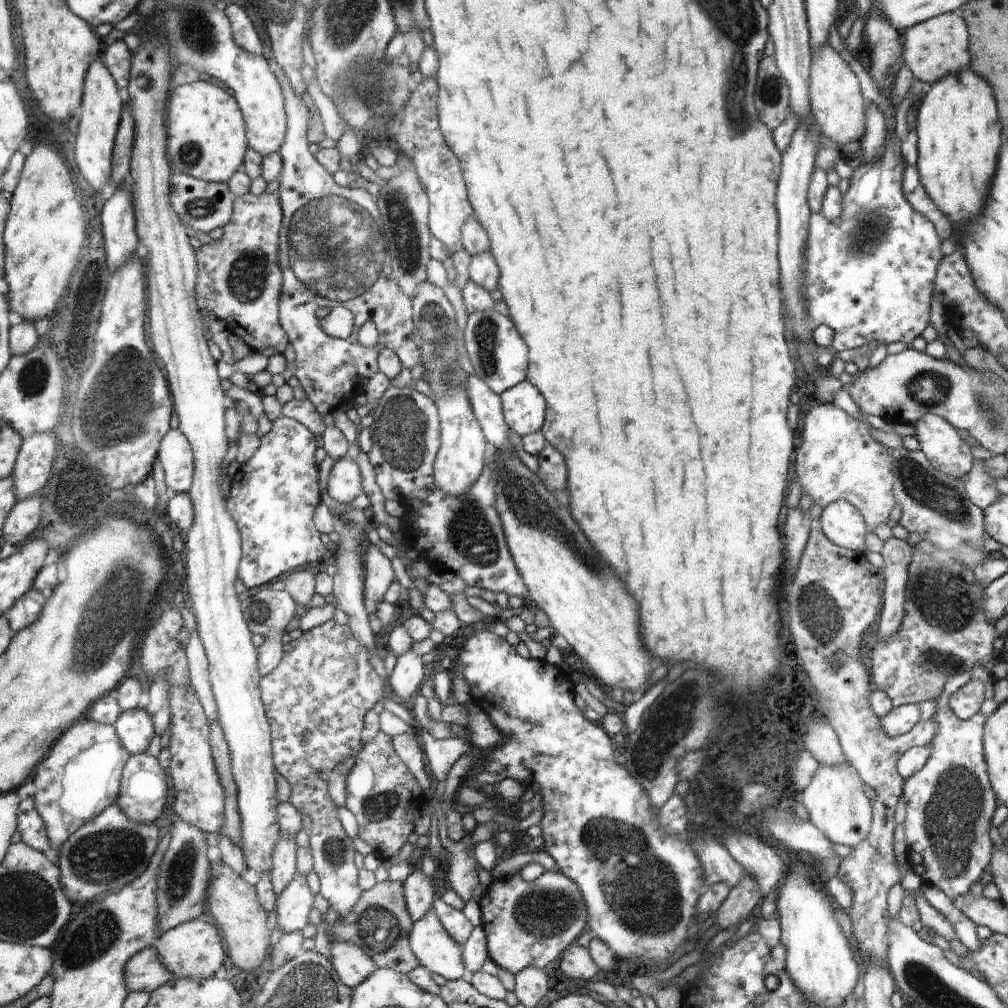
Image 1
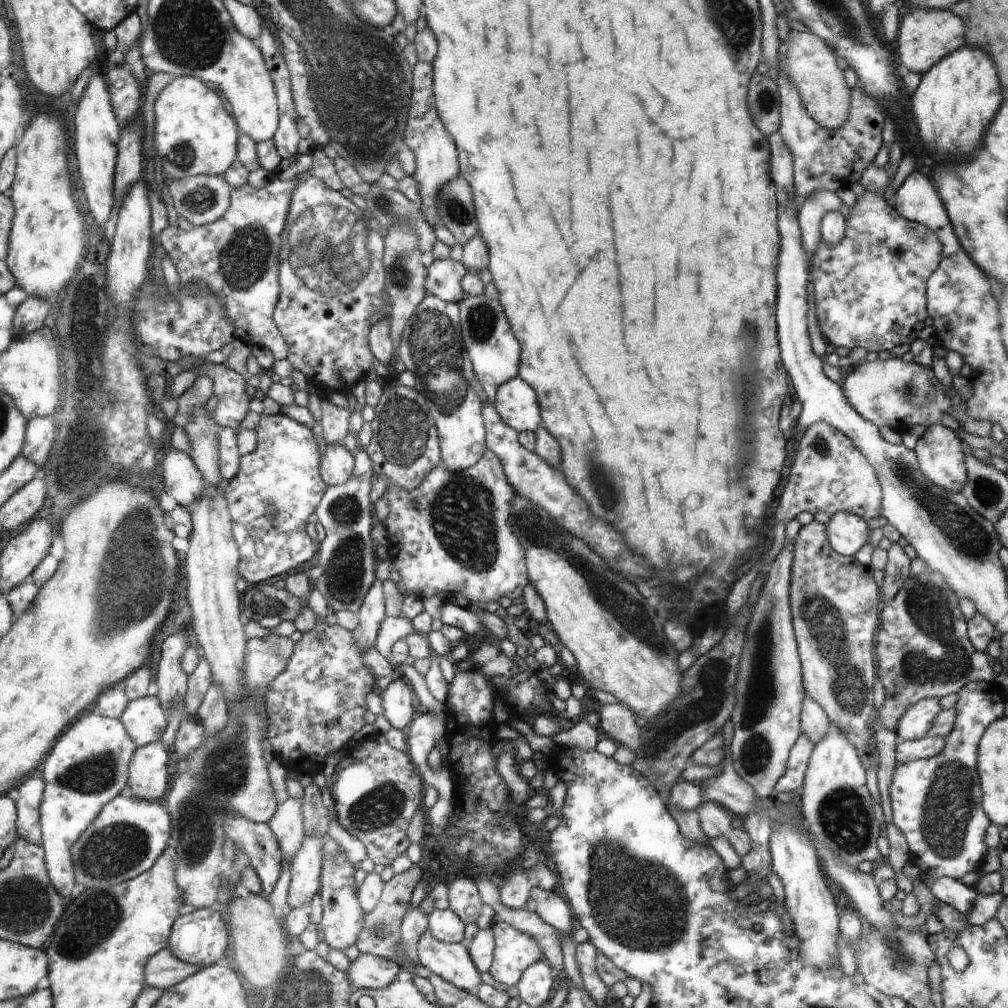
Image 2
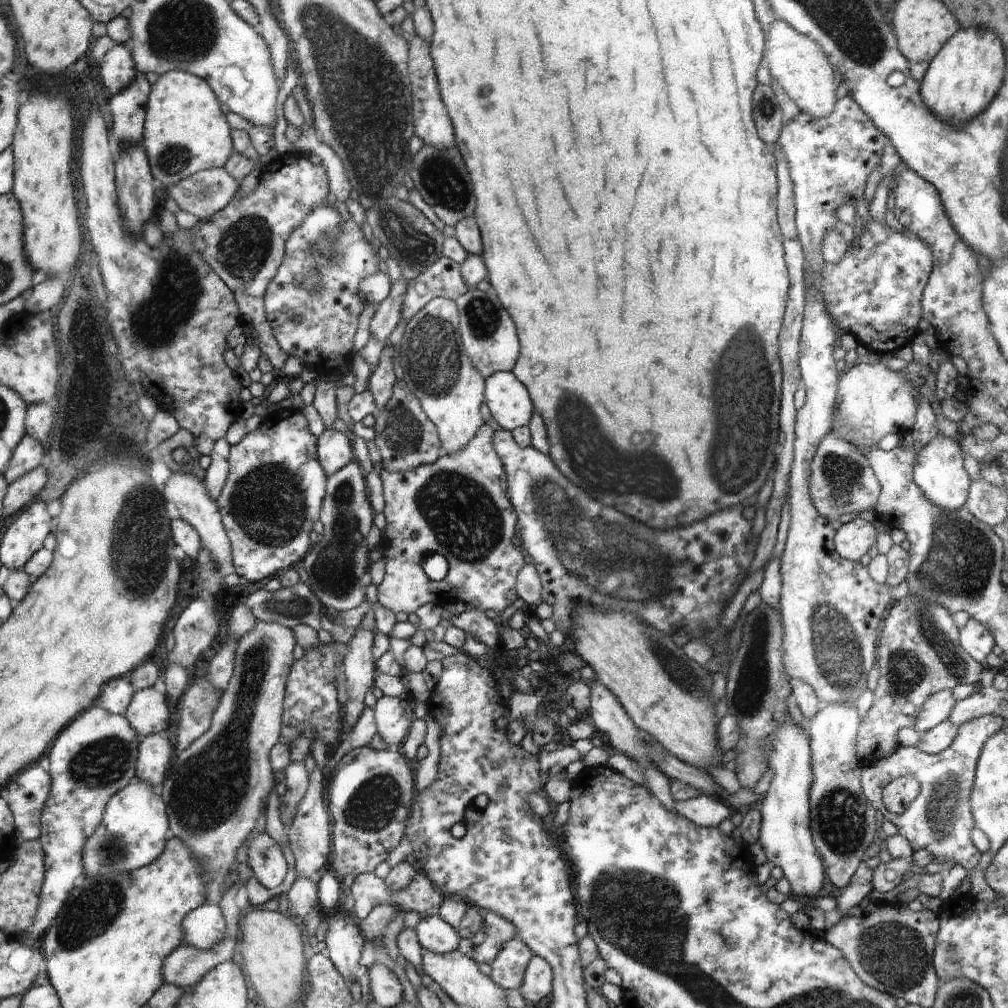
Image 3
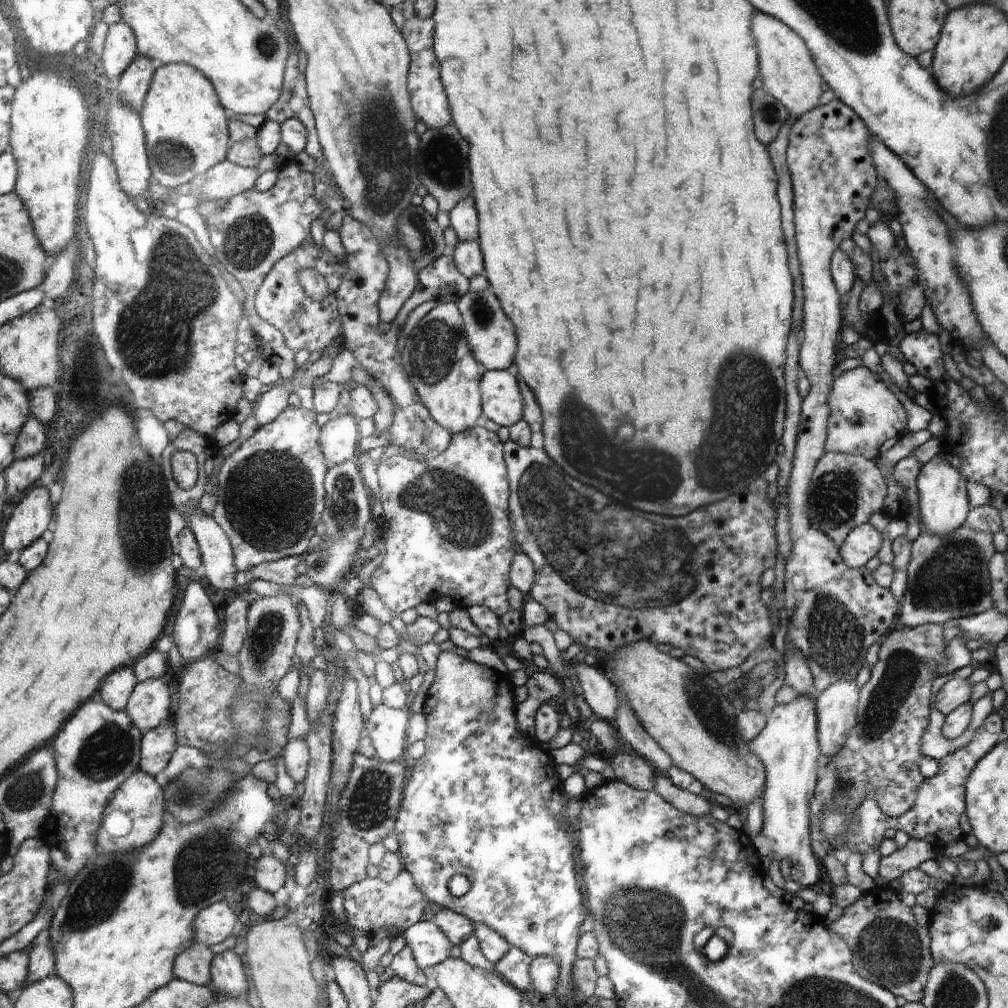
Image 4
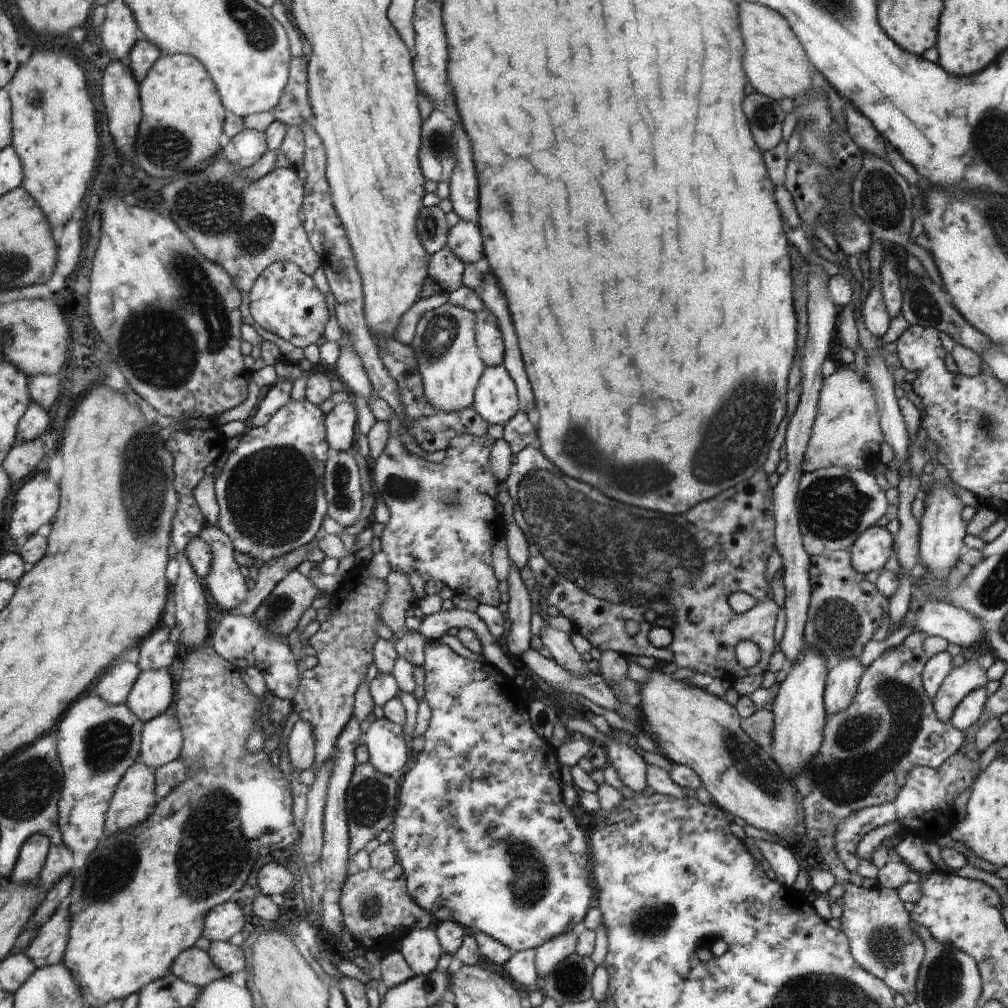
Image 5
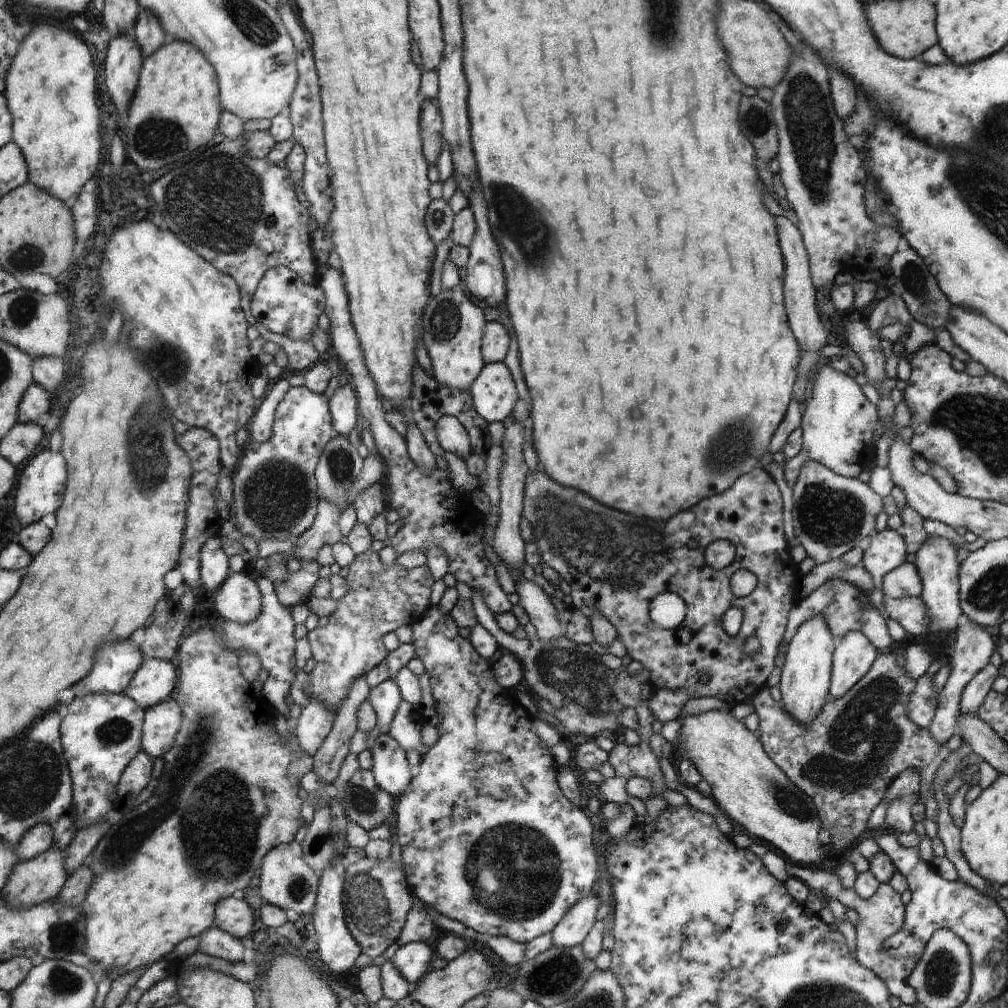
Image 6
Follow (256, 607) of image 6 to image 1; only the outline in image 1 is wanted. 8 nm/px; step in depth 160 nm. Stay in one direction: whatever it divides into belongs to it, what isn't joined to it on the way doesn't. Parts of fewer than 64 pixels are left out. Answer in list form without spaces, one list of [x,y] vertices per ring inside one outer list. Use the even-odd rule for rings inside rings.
[[[178,426],[162,440],[161,455],[158,458],[164,469],[168,497],[188,492],[195,466],[192,448]]]

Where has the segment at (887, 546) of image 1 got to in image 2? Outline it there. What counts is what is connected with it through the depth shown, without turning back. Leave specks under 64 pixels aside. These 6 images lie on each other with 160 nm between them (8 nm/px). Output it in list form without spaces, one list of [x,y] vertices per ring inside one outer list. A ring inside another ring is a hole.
[[[892,543],[887,550],[887,563],[883,568],[884,580],[882,588],[887,602],[895,597],[904,581],[909,578],[910,562],[911,560],[902,546],[898,545],[898,543]]]

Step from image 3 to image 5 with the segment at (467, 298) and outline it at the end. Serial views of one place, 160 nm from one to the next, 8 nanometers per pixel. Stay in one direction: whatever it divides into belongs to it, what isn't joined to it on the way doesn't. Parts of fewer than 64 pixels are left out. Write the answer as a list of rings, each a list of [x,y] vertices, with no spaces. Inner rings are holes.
[[[486,305],[474,316],[481,359],[491,367],[501,365],[505,360],[505,343],[497,316]]]

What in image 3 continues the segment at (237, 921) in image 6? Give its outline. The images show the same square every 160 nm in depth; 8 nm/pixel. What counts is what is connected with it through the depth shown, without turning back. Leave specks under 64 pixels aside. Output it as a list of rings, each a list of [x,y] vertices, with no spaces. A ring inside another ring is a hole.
[[[210,903],[193,908],[183,920],[184,942],[202,950],[220,943],[226,930],[222,911],[220,906]]]

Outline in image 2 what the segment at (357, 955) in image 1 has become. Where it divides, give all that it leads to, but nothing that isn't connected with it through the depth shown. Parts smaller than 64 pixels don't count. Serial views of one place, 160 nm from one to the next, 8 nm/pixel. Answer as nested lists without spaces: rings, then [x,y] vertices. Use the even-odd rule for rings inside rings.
[[[360,953],[355,960],[350,960],[346,970],[355,984],[355,988],[386,988],[396,979],[400,971],[398,964],[392,960],[370,954]]]

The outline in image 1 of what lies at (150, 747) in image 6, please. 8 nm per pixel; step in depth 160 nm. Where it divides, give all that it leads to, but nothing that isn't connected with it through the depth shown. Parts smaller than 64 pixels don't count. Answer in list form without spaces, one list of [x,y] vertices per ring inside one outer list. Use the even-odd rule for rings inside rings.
[[[146,752],[134,754],[133,759],[125,767],[121,796],[118,796],[120,809],[128,813],[133,820],[148,824],[148,822],[155,822],[160,818],[164,804],[166,804],[166,796],[168,796],[168,784],[166,784],[166,776],[164,776],[164,770],[162,770],[158,758],[148,755]]]

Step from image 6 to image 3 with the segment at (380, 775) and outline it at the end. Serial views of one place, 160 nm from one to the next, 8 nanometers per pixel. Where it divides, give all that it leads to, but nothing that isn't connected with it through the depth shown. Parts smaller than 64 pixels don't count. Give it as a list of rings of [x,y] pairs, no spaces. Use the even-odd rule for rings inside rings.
[[[407,691],[402,697],[383,695],[374,706],[377,732],[385,744],[402,744],[410,730],[415,707],[410,705],[409,695]]]

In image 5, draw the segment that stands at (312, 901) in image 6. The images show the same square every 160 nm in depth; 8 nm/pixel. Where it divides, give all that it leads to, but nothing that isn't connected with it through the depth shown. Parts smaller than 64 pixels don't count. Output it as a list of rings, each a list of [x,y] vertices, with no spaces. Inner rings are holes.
[[[270,858],[266,859],[256,871],[258,890],[269,897],[272,894],[284,894],[290,890],[294,876],[288,872],[288,868],[280,866]]]

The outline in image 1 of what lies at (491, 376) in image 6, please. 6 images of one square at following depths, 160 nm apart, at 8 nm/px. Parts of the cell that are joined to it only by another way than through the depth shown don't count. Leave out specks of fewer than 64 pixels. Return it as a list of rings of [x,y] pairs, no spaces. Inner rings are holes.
[[[530,382],[516,384],[500,396],[501,408],[510,429],[521,437],[541,431],[544,427],[542,424],[546,416],[546,404],[542,394]]]

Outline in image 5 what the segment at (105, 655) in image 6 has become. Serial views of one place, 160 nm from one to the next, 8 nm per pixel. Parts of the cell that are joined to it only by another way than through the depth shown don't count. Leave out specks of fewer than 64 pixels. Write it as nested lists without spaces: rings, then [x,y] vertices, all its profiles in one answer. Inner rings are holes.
[[[126,659],[114,664],[108,676],[102,676],[96,684],[96,695],[111,705],[125,704],[136,679],[140,678],[141,669]]]

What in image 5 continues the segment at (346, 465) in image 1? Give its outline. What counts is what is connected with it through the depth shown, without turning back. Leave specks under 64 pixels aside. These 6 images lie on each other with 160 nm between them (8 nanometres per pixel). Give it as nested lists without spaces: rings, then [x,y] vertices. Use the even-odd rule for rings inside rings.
[[[353,400],[334,405],[333,410],[326,415],[329,446],[340,452],[348,452],[356,436],[356,427],[357,409]]]

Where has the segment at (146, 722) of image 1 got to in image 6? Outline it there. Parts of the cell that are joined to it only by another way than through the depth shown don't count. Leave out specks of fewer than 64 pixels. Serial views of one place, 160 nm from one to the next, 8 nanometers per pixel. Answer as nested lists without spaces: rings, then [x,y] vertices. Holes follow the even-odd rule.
[[[144,659],[132,677],[126,696],[134,699],[142,708],[150,708],[165,701],[176,686],[176,670],[170,661]]]

